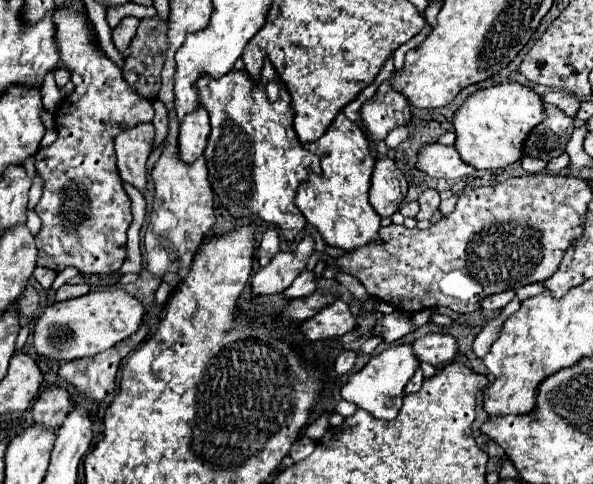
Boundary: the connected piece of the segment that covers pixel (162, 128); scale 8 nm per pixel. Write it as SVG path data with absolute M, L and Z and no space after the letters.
M155 100L153 108L155 108L153 124L155 124L155 130L157 130L157 142L155 142L155 148L157 148L165 140L167 132L169 132L169 112L167 112L167 106L161 104L161 100Z

